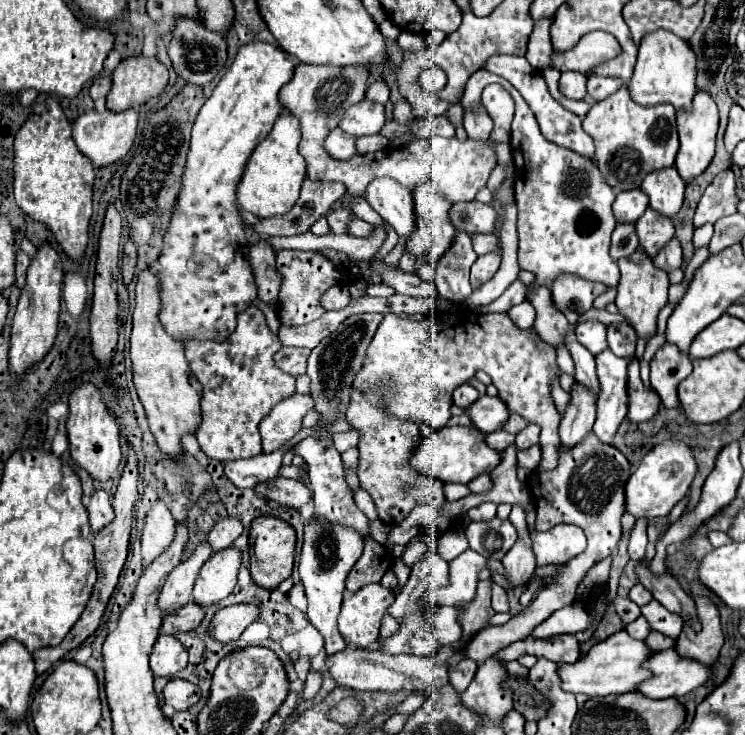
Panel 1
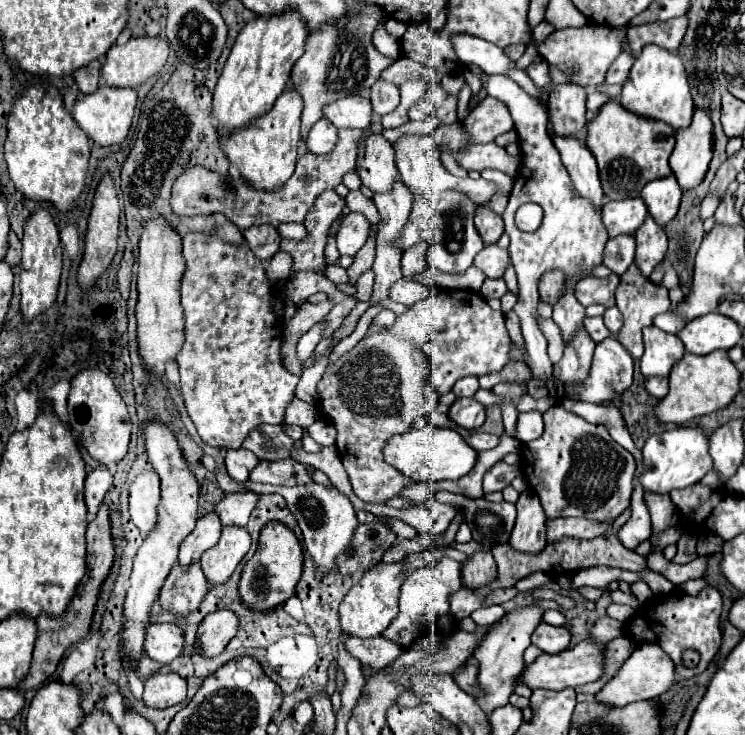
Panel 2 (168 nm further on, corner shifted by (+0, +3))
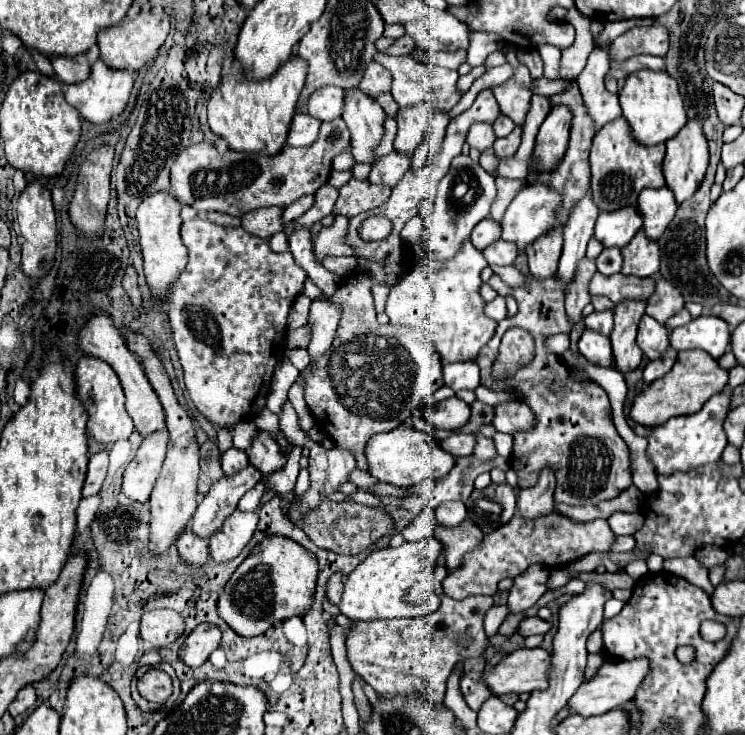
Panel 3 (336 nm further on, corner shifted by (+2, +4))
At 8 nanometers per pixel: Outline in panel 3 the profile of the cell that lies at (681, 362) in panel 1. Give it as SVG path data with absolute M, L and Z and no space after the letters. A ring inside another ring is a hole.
M644 314L640 324L638 324L638 338L636 344L640 346L640 350L650 358L650 360L658 360L662 358L662 352L670 346L668 342L668 330L656 322L652 316Z

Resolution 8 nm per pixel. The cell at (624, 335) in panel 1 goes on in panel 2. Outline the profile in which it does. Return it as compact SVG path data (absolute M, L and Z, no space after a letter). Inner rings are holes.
M608 307L608 309L606 309L606 313L604 313L604 325L608 327L608 331L610 331L614 337L618 337L620 327L624 325L618 307Z

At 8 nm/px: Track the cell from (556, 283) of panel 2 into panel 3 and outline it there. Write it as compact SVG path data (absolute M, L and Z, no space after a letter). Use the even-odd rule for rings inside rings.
M562 228L554 230L554 234L544 234L536 238L528 248L528 266L536 280L544 280L556 274L558 260L562 254Z

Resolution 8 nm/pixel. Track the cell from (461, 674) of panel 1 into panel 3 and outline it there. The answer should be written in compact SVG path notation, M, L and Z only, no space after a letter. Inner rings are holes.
M480 672L464 674L462 680L460 680L460 690L462 690L462 696L464 696L466 704L476 712L490 698L490 690L488 690L488 686L484 686Z

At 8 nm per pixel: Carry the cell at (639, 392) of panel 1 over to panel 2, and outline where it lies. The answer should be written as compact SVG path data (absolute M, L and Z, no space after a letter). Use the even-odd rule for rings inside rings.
M650 377L644 381L644 389L656 397L656 399L664 399L668 395L668 379L660 379L660 377Z

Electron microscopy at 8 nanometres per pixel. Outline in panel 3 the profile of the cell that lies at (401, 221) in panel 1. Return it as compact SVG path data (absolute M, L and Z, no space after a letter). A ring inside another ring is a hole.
M358 88L346 90L346 108L342 112L342 120L352 134L354 160L374 164L374 148L382 138L384 118L386 114L374 98L362 94Z

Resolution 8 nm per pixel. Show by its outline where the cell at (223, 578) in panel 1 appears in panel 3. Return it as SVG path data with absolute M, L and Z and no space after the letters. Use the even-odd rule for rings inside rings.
M236 510L226 518L224 526L218 528L218 534L210 538L210 556L216 562L228 562L236 558L242 548L250 542L258 524L258 512L240 512Z

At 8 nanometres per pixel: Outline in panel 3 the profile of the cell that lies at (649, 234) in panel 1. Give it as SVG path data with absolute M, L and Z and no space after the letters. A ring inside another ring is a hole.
M640 230L628 246L622 248L622 258L624 258L624 264L622 264L622 274L634 274L634 276L640 276L640 278L646 278L646 276L654 276L658 272L658 266L660 266L660 248L656 242L648 240L644 236L644 232Z

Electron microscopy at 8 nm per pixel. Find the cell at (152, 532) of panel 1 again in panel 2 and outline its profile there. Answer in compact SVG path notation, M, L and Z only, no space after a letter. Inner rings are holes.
M144 471L132 485L130 485L130 515L134 525L140 529L140 533L146 537L152 533L152 529L156 529L156 519L158 519L158 511L156 507L160 505L160 479L154 471Z

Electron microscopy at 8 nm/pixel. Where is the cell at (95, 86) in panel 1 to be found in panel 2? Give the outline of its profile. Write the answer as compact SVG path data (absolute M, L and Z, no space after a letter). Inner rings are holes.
M90 65L74 71L72 77L74 77L74 81L78 83L78 87L80 87L82 93L92 93L92 91L96 91L98 85L100 85L100 71L94 69L94 67L90 67Z

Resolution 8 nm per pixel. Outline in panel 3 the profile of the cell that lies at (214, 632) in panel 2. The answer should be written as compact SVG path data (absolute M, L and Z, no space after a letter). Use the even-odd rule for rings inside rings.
M200 624L184 640L184 644L178 650L178 656L186 666L198 668L218 648L220 638L222 638L222 632L214 624Z

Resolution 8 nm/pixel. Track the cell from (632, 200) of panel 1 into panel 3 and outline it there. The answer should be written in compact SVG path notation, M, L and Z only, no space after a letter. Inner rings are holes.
M628 206L618 212L600 212L596 220L594 236L598 242L604 244L604 248L610 246L624 248L640 228L642 228L642 218L638 210Z

